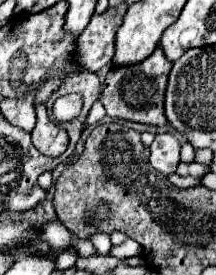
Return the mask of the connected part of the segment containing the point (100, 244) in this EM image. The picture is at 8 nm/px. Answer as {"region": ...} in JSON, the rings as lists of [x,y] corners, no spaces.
{"region":[[[94,234],[90,240],[94,242],[94,246],[96,246],[98,254],[110,254],[112,244],[110,244],[110,238],[108,238],[106,234]]]}

